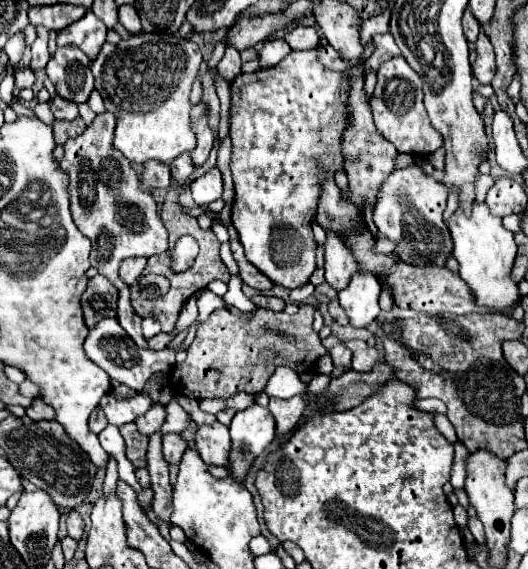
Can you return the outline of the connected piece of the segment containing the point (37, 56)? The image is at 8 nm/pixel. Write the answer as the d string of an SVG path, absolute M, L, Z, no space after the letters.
M36 27L38 29L38 37L36 37L36 41L32 43L32 61L30 61L30 69L32 71L40 71L40 69L44 69L46 67L46 63L48 63L48 57L50 57L50 53L48 53L48 31L46 29L40 29L40 27Z

